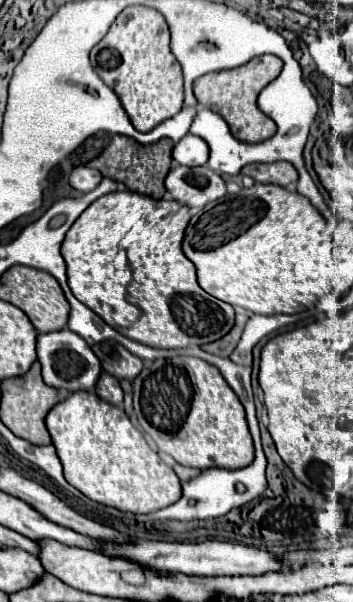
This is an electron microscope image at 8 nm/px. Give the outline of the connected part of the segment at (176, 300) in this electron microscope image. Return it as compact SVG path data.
M129 190L97 198L73 222L61 246L71 292L119 334L153 348L203 346L223 338L235 324L235 310L231 304L225 304L199 288L197 268L181 248L189 220L189 208L177 200L155 200Z

